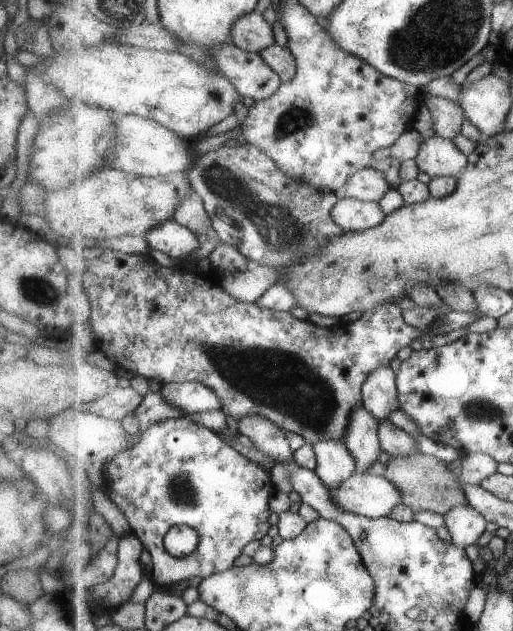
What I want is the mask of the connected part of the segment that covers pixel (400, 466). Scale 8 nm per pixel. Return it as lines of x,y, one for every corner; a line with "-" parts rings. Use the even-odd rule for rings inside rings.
421,452
409,457
392,457
386,477
397,484
399,490
403,492
404,503
416,512
431,510
446,516
453,508
462,505
471,506
470,499
463,489
462,478
444,460

